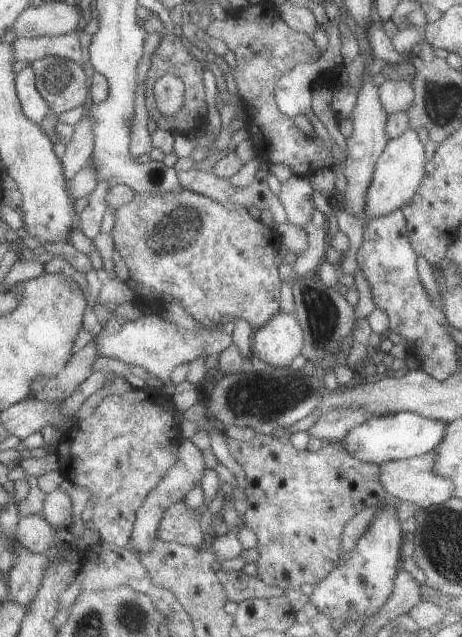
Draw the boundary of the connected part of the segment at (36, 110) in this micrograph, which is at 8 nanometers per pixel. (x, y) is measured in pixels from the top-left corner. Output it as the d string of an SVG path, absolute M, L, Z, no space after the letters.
M30 63L17 75L17 90L24 103L25 114L37 124L42 125L43 121L52 113L49 101L41 94L37 84L37 73Z

